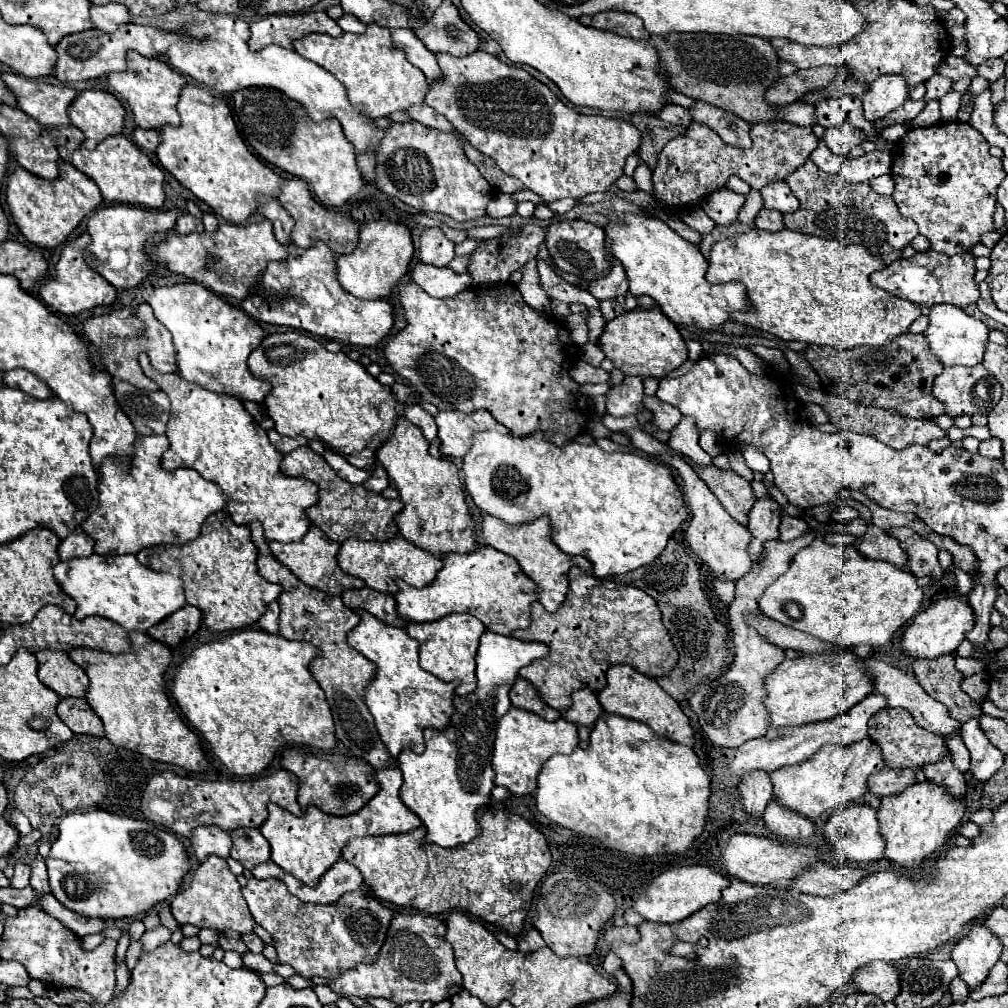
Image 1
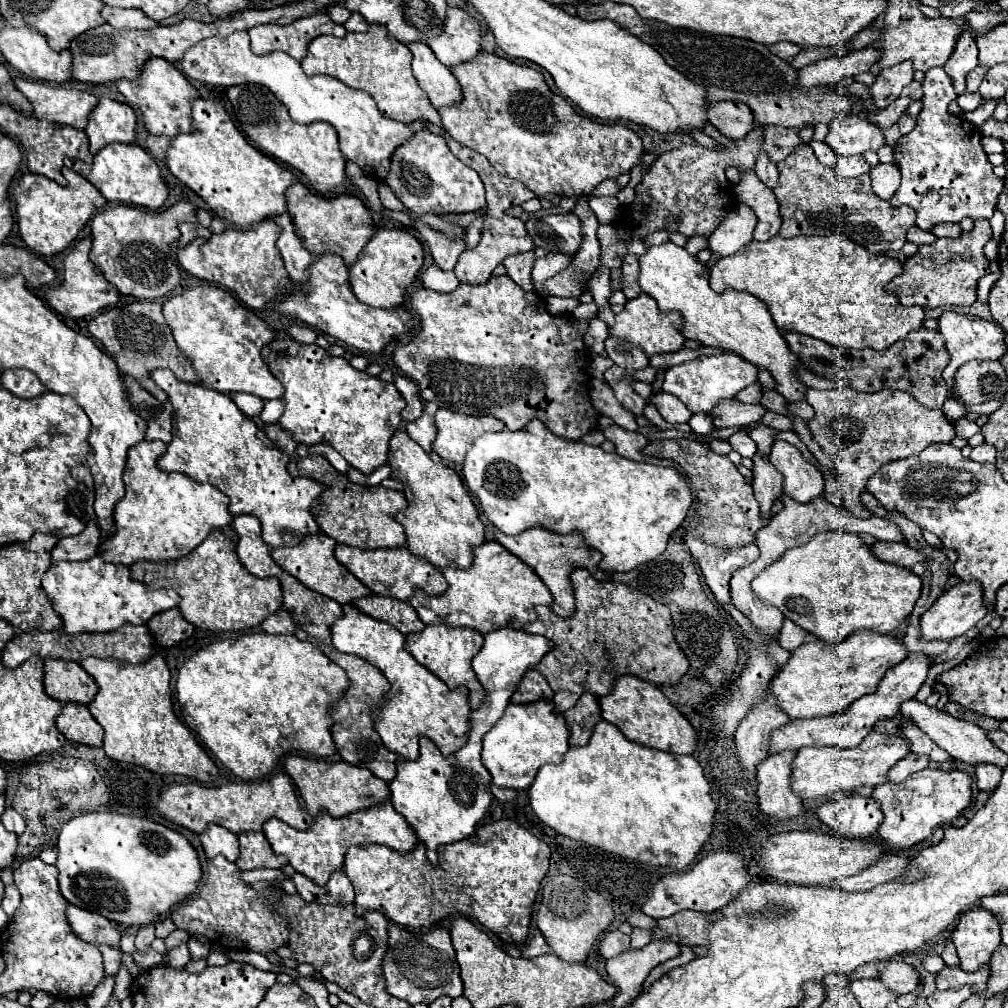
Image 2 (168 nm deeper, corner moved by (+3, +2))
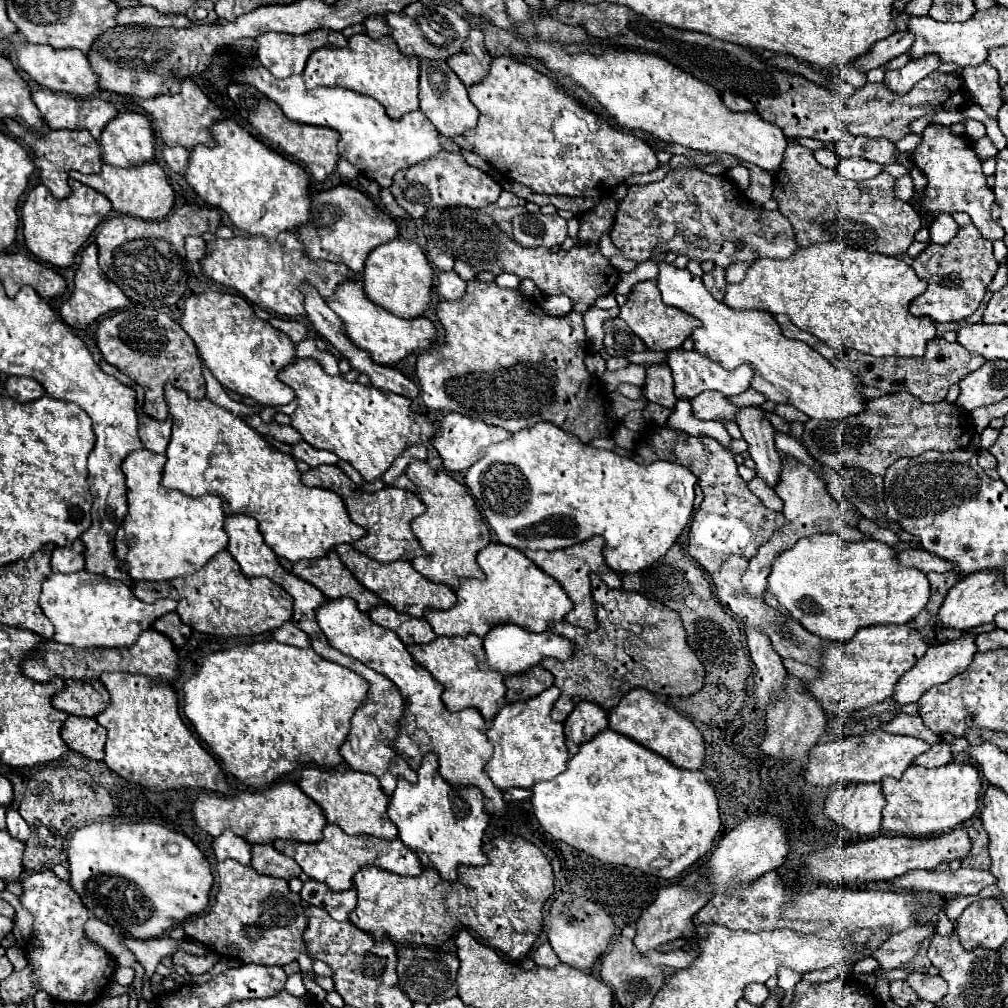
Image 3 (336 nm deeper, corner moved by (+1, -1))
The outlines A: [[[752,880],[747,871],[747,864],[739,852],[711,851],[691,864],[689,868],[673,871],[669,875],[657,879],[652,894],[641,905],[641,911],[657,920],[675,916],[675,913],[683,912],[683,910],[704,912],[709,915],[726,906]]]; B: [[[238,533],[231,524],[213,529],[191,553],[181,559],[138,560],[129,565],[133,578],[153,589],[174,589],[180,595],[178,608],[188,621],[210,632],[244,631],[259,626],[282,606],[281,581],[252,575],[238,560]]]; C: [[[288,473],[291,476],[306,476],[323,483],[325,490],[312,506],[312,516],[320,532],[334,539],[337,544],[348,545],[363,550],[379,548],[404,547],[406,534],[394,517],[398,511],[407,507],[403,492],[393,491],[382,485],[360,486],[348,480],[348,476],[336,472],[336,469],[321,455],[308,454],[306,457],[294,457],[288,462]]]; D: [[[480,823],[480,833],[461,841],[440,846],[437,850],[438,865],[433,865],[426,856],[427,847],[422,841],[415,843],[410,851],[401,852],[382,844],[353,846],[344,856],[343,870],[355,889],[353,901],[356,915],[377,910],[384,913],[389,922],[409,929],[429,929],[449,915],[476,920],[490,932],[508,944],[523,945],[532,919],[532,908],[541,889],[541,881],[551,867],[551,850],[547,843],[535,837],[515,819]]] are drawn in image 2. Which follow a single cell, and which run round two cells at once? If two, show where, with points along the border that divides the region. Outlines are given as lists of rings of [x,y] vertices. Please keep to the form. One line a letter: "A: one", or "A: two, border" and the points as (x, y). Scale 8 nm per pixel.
A: one
B: one
C: one
D: one

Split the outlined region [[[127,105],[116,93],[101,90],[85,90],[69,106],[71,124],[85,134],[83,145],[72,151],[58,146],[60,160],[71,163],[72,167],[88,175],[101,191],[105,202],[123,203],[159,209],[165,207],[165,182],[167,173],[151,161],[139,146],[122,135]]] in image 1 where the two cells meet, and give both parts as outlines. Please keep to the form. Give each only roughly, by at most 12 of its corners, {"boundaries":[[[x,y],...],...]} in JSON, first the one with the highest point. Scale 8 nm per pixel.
{"boundaries":[[[85,90],[71,124],[95,149],[123,132],[127,105],[116,93]],[[124,135],[58,146],[105,202],[165,207],[167,173]]]}

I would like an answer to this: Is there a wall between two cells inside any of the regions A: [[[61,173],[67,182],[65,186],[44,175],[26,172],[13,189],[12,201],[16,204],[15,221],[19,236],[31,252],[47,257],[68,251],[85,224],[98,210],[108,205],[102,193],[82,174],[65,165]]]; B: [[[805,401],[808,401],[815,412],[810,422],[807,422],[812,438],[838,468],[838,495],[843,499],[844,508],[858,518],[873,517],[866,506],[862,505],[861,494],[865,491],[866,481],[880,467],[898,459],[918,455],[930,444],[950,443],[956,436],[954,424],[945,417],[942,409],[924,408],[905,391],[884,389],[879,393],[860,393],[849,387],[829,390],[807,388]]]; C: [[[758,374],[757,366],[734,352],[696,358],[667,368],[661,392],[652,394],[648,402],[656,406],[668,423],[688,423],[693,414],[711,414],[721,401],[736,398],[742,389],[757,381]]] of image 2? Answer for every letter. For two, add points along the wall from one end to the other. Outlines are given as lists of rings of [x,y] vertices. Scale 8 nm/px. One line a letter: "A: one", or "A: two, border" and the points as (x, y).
A: one
B: one
C: two, border (661, 392), (674, 394), (692, 414)

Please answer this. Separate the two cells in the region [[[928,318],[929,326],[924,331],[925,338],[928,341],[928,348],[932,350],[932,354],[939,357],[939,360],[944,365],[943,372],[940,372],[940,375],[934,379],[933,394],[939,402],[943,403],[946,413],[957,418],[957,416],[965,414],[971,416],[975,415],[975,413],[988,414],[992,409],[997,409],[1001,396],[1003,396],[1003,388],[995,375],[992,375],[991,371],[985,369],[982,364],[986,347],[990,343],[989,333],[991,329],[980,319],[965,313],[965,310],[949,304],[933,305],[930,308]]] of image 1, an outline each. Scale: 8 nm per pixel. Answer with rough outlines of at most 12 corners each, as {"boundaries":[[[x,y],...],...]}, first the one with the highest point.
{"boundaries":[[[949,304],[930,308],[928,348],[944,367],[982,364],[991,329]],[[944,367],[933,394],[948,415],[988,414],[1003,388],[991,371]]]}

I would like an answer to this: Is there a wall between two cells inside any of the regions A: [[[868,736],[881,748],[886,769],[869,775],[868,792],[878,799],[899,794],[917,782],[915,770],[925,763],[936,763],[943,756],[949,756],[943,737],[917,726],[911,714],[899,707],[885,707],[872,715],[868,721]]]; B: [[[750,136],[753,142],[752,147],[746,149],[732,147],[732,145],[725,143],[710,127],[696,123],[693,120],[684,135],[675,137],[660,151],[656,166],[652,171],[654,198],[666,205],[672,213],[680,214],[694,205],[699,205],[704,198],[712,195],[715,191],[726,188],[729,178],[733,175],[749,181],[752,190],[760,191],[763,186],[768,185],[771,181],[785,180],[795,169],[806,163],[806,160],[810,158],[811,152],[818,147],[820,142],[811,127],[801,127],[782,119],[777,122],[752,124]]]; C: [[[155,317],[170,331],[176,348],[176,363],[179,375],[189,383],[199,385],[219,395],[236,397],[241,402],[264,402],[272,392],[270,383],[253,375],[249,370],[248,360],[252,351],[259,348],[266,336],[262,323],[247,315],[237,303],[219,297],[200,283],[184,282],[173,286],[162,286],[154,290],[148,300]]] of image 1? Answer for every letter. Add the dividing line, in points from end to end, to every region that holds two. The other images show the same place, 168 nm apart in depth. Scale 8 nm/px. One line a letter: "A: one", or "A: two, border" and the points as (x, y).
A: two, border (886, 768), (908, 767), (914, 770)
B: one
C: one

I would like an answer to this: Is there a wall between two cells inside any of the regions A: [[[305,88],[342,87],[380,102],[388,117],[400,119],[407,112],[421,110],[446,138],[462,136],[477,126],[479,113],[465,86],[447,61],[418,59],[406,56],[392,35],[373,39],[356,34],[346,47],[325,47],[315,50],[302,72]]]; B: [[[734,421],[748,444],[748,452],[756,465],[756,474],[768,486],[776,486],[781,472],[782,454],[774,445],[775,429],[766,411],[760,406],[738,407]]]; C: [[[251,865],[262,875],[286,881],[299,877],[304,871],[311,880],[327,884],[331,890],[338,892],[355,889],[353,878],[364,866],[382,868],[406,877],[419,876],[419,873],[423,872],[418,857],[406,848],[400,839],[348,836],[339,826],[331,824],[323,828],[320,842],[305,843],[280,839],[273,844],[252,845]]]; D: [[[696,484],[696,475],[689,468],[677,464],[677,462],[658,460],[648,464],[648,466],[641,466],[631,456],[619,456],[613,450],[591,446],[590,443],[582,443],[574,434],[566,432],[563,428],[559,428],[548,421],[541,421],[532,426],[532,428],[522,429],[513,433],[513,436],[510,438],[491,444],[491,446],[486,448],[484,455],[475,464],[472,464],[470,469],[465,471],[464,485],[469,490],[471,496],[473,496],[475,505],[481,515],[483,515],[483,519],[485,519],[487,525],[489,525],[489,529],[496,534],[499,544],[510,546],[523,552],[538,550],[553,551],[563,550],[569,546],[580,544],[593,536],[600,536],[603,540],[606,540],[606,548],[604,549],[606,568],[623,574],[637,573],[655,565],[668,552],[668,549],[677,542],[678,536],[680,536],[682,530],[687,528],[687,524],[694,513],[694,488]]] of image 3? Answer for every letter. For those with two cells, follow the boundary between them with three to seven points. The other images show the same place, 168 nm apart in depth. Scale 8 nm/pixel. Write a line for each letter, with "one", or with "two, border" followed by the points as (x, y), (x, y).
A: two, border (421, 59), (418, 73), (419, 109)
B: one
C: two, border (273, 844), (284, 855), (291, 857), (302, 871)
D: one

